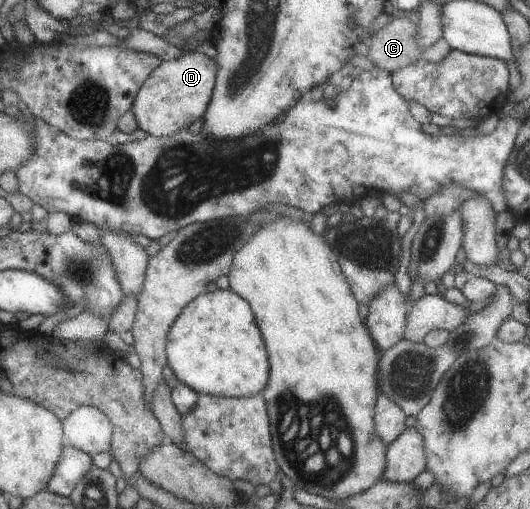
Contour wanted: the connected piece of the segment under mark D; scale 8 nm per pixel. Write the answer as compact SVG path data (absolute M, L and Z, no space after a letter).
M202 50L184 52L176 59L163 61L148 75L148 79L138 89L131 111L138 128L147 134L168 137L186 129L203 117L216 81L215 59L208 57Z

